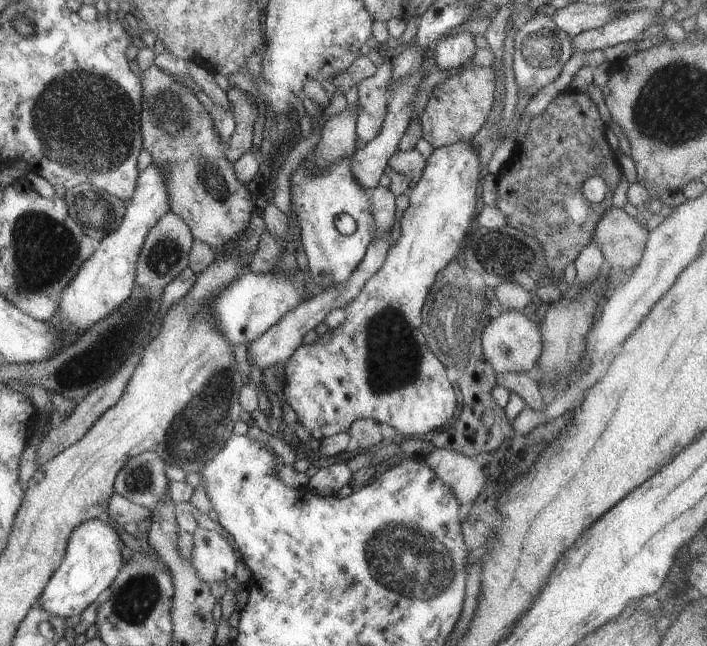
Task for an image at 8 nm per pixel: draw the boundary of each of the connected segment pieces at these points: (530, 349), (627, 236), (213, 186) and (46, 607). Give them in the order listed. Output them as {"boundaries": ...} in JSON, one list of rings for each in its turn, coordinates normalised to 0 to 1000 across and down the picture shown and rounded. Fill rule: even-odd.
{"boundaries":[[[[711,481],[696,492],[683,512],[683,545],[702,577],[711,574],[754,576],[767,545],[764,500],[738,481]]],[[[866,319],[854,328],[849,344],[840,353],[837,378],[846,378],[854,399],[868,416],[881,418],[898,413],[908,399],[911,385],[917,375],[918,356],[914,348],[905,347],[904,337],[891,336],[883,324]]],[[[214,102],[201,116],[202,152],[199,159],[199,201],[202,209],[202,229],[208,232],[216,243],[216,252],[228,255],[236,263],[236,297],[239,302],[239,313],[242,314],[242,328],[256,336],[260,345],[266,350],[274,372],[294,378],[300,385],[310,393],[317,389],[328,385],[328,373],[337,372],[348,356],[351,356],[358,324],[362,320],[355,310],[355,297],[351,286],[341,285],[334,276],[330,263],[330,254],[318,243],[317,223],[301,201],[301,190],[298,189],[298,178],[294,167],[289,166],[276,149],[276,138],[266,128],[253,125],[243,116],[232,115],[225,104]]],[[[147,802],[113,811],[99,827],[91,865],[72,890],[51,935],[71,952],[88,958],[113,952],[139,929],[143,916],[158,906],[178,870],[170,851],[173,839],[167,824],[150,811]]]]}

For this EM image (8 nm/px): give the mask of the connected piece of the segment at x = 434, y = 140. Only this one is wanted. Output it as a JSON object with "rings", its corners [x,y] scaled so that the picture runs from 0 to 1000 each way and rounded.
{"rings":[[[668,91],[651,102],[648,115],[631,121],[628,127],[615,133],[597,181],[593,183],[597,190],[597,215],[614,229],[645,220],[663,220],[693,184],[700,155],[702,111],[696,102],[687,105],[669,99]]]}

